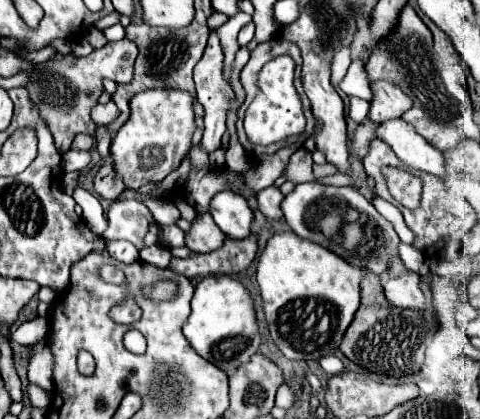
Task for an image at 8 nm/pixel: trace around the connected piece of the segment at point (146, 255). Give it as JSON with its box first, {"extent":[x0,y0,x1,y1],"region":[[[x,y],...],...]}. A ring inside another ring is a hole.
{"extent":[141,244,171,268],"region":[[[155,244],[155,246],[151,246],[151,248],[143,248],[143,250],[141,250],[141,260],[143,260],[143,262],[149,262],[149,264],[155,264],[155,266],[159,266],[159,268],[167,268],[167,264],[169,264],[169,260],[171,260],[171,254],[169,254],[167,248]]]}

